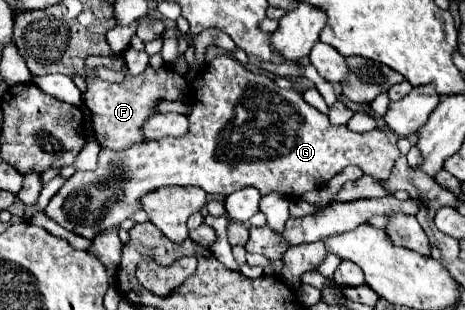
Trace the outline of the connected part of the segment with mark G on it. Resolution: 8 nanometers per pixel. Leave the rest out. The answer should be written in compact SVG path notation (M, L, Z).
M226 54L216 56L216 58L210 62L210 66L204 68L204 86L190 92L190 102L192 102L192 112L190 112L190 116L188 116L188 120L190 120L190 134L188 134L188 136L184 136L184 138L148 140L148 142L142 142L140 146L132 146L132 148L128 148L128 150L124 150L124 152L120 152L120 154L112 154L112 150L102 150L100 156L98 156L98 168L96 168L94 172L76 172L74 176L70 176L70 178L66 180L66 184L52 196L52 200L50 200L48 206L44 208L44 214L46 214L48 218L52 218L54 222L58 222L60 226L64 226L66 230L76 232L76 234L80 234L80 236L92 240L92 238L94 238L96 234L100 234L102 230L106 230L106 228L116 228L120 222L124 222L126 218L130 218L132 212L140 210L140 198L142 198L144 194L152 192L152 190L162 188L162 186L174 186L174 184L176 184L176 186L198 186L198 188L206 190L208 194L218 194L218 196L228 196L228 194L232 194L232 192L236 192L236 190L240 190L240 188L252 186L252 188L260 190L262 196L266 196L266 194L270 194L270 192L276 192L276 194L282 194L282 196L286 196L286 198L302 198L302 194L320 188L322 184L326 184L330 178L334 178L342 168L346 168L346 166L350 166L350 164L358 166L358 168L360 168L364 174L368 174L368 176L386 180L386 178L390 176L390 172L392 172L394 162L400 158L400 150L398 150L398 146L396 146L398 134L394 134L394 132L390 132L390 130L372 130L372 132L358 134L358 132L348 130L346 126L334 126L334 124L330 124L330 120L328 120L326 114L322 114L322 112L318 112L316 108L308 106L308 104L304 102L304 98L302 98L300 92L296 92L296 90L292 90L292 88L278 88L268 76L248 72L240 62L236 62L234 58L230 58L230 56L226 56Z

